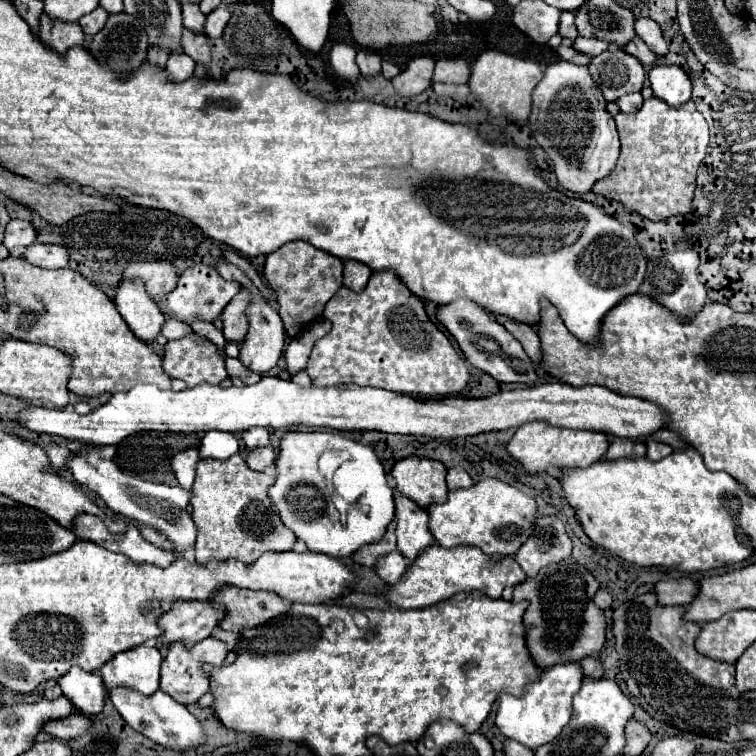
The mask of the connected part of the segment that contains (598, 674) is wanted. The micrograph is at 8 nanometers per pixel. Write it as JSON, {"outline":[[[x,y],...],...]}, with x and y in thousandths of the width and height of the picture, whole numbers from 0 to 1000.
{"outline":[[[788,869],[788,872],[772,872],[772,877],[767,877],[767,882],[770,882],[770,890],[772,890],[772,896],[796,898],[796,893],[799,893],[799,888],[796,888],[796,880],[794,880],[791,869]]]}

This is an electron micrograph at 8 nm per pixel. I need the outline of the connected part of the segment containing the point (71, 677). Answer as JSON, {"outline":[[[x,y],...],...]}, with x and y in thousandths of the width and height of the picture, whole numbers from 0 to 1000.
{"outline":[[[95,882],[90,893],[77,898],[82,919],[111,946],[130,946],[140,927],[140,914],[132,893],[114,890],[106,882]]]}

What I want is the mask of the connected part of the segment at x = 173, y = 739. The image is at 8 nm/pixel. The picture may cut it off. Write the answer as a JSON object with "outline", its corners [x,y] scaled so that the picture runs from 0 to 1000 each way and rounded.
{"outline":[[[148,914],[146,927],[175,964],[193,972],[196,978],[201,978],[214,988],[230,993],[251,993],[272,985],[272,970],[267,956],[246,938],[246,933],[233,930],[225,919],[217,919],[214,914],[206,914],[201,925],[190,925],[190,919],[180,919],[180,914]]]}

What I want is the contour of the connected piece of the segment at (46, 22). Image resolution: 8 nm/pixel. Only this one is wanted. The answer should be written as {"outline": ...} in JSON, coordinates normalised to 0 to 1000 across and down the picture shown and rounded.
{"outline":[[[53,22],[53,54],[74,67],[77,73],[87,73],[93,62],[111,62],[114,46],[106,41],[103,30],[69,30],[63,22]]]}

